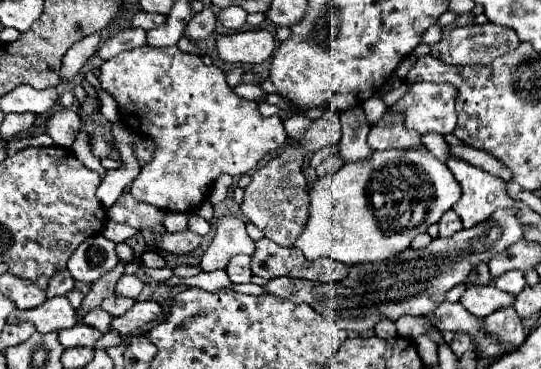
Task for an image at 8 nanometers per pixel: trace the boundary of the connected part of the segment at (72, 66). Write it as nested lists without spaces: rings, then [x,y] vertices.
[[[100,32],[98,34],[90,34],[82,40],[78,40],[74,46],[70,46],[70,50],[64,54],[62,60],[62,70],[60,70],[60,78],[64,82],[72,80],[76,74],[80,74],[80,68],[86,64],[86,60],[96,54],[100,44]]]

